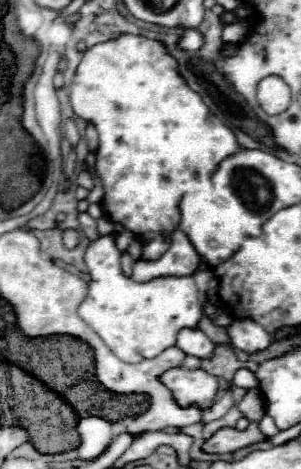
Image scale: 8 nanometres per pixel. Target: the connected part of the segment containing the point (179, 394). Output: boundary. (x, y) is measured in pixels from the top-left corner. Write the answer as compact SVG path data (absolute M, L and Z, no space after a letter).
M176 367L166 371L162 375L162 381L174 393L174 399L182 407L196 403L198 407L206 409L212 405L218 389L218 379L208 375L204 369L190 371L186 367Z

